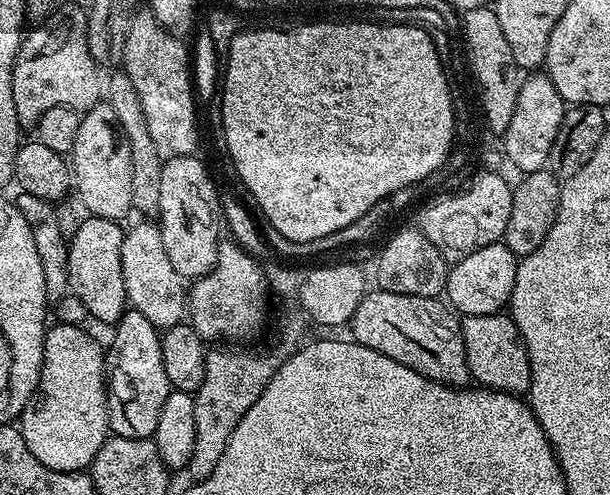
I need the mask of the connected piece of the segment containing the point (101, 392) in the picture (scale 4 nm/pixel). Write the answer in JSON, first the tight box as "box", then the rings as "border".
{"box":[19,322,111,472],"border":[[[54,322],[52,326],[45,332],[45,344],[43,345],[43,365],[41,366],[41,376],[37,382],[37,391],[29,398],[29,403],[20,413],[19,430],[23,441],[27,445],[27,449],[31,453],[31,457],[35,457],[35,461],[39,461],[43,465],[47,465],[47,469],[52,471],[80,471],[84,472],[92,463],[95,453],[99,453],[99,449],[103,445],[103,441],[108,439],[111,432],[109,430],[109,392],[107,390],[107,359],[103,354],[103,347],[96,343],[91,336],[85,332],[84,326],[75,324],[65,324]]]}

